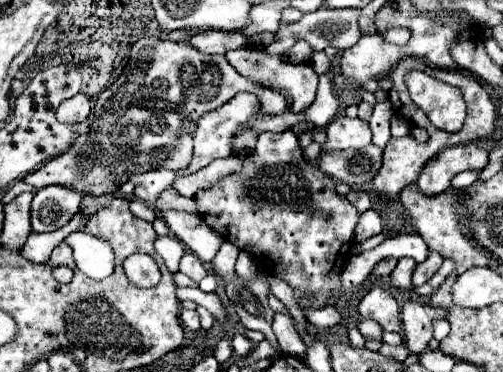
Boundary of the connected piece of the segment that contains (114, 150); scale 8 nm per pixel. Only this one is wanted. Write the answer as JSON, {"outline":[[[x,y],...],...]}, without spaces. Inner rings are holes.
{"outline":[[[144,37],[132,45],[128,65],[124,67],[120,77],[96,99],[92,115],[98,115],[98,123],[92,125],[92,139],[88,133],[80,135],[72,149],[26,175],[24,183],[32,185],[34,189],[42,189],[48,185],[68,185],[80,189],[80,193],[104,195],[116,191],[136,173],[146,173],[152,169],[186,169],[192,159],[192,131],[196,129],[198,119],[208,111],[214,111],[220,105],[224,105],[238,91],[248,89],[252,89],[252,93],[260,97],[266,115],[280,115],[286,111],[286,99],[280,93],[270,89],[256,89],[256,85],[252,85],[248,79],[236,73],[236,69],[226,61],[224,55],[202,53],[188,41],[176,43],[158,37]]]}

